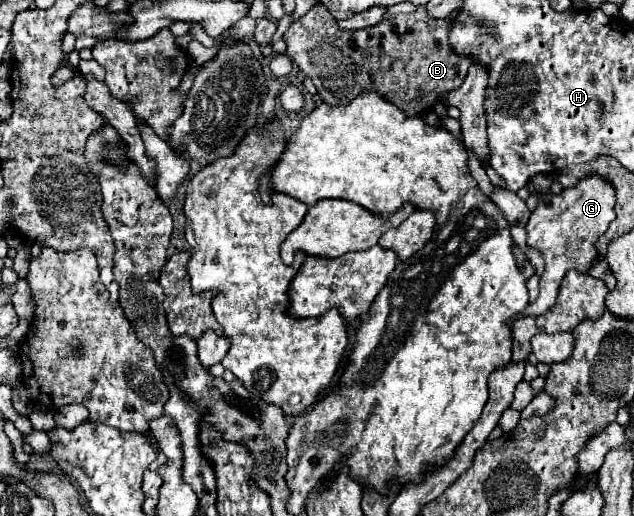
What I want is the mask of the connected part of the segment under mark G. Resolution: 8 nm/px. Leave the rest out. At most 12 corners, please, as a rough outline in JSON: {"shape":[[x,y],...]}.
{"shape":[[601,175],[541,195],[527,247],[545,259],[539,317],[569,269],[585,273],[615,219],[615,189]]}

